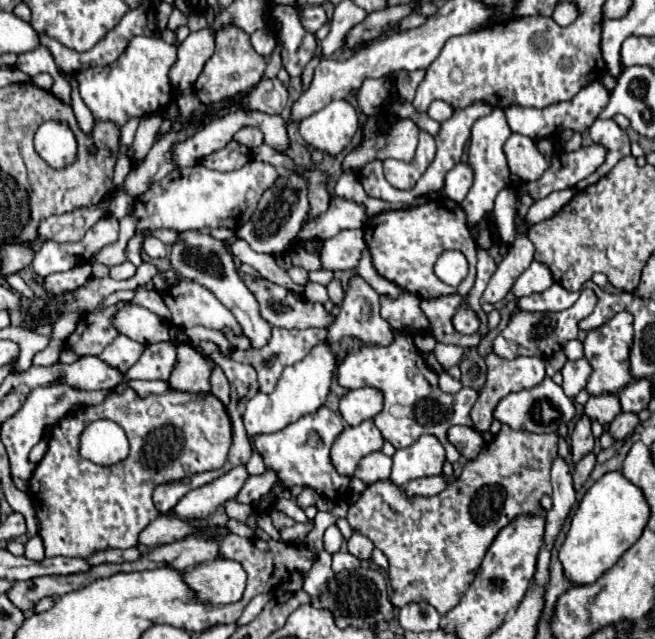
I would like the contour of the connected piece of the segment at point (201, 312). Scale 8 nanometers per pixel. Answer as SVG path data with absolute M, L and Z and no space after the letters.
M180 281L178 287L164 295L164 303L170 309L170 325L182 331L202 325L216 331L230 329L234 335L242 333L232 313L228 313L228 309L224 309L224 305L220 305L220 301L216 301L216 297L212 297L202 285Z

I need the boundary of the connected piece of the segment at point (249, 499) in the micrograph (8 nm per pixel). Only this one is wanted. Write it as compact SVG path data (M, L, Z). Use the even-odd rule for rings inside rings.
M268 471L258 477L248 477L244 487L236 495L236 501L238 503L254 503L254 501L262 499L266 493L270 493L274 483L276 483L276 477L272 477L272 473L268 473Z

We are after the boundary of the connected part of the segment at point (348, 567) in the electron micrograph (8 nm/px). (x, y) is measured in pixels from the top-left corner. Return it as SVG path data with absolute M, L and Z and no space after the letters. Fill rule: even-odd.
M334 553L332 555L332 571L340 573L340 571L354 571L360 565L360 561L356 557L352 557L350 553Z

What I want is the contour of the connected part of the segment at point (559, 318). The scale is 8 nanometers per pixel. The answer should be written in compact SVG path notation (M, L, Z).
M582 289L578 301L564 309L564 311L556 311L556 313L530 313L530 311L518 311L504 331L498 333L498 337L494 339L494 353L502 359L512 359L512 357L550 357L554 351L562 349L564 343L568 343L570 339L576 339L578 335L578 321L584 319L586 315L592 313L596 305L596 295L592 289Z

